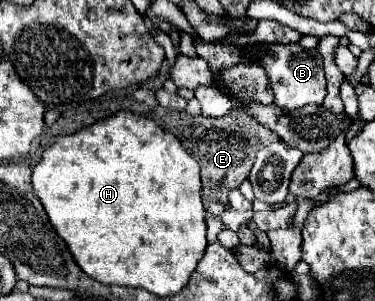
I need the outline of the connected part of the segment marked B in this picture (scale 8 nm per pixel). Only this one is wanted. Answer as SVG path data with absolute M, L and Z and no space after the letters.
M265 44L269 54L263 58L269 80L275 92L275 104L287 110L301 108L307 104L323 104L327 94L327 82L323 72L323 60L317 50L303 50L299 44Z

